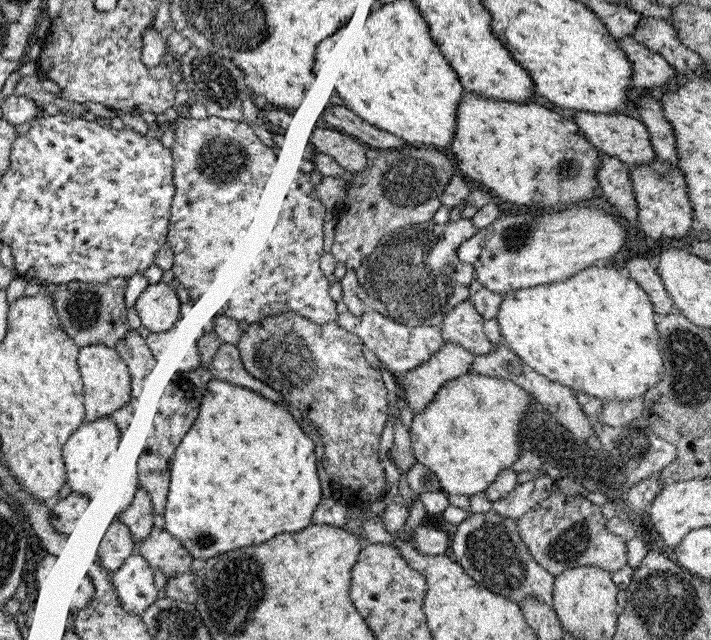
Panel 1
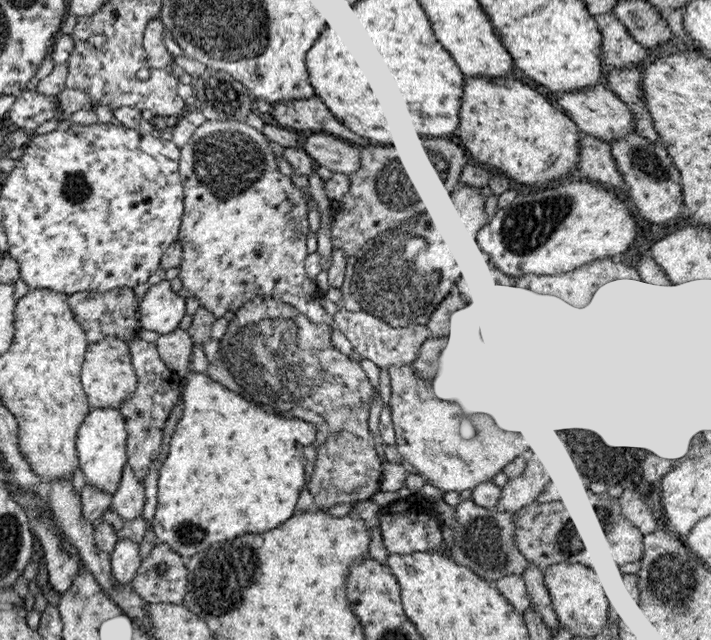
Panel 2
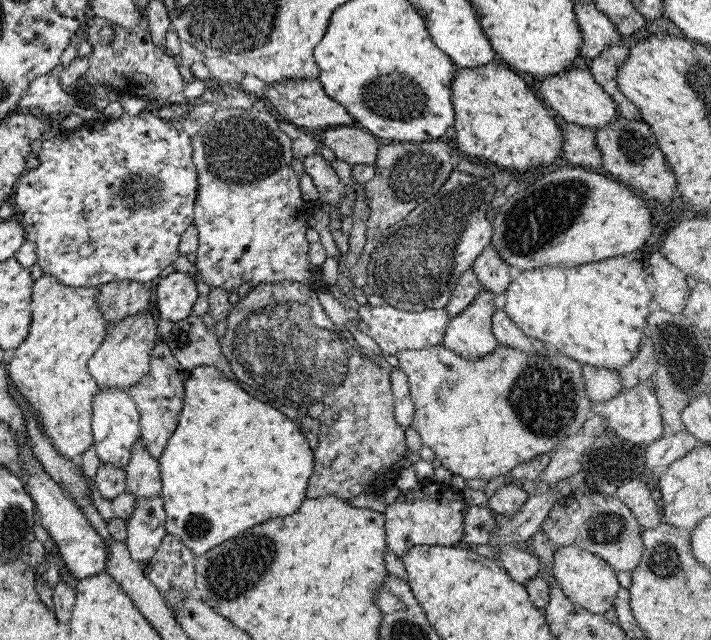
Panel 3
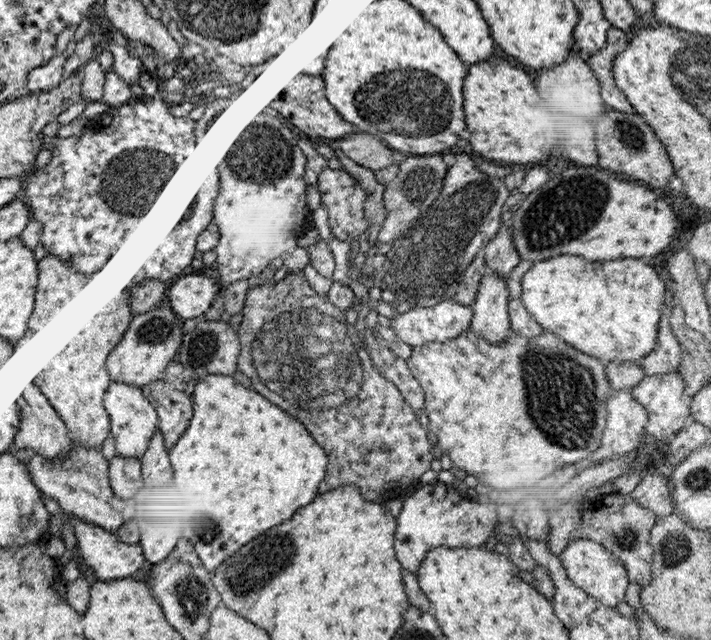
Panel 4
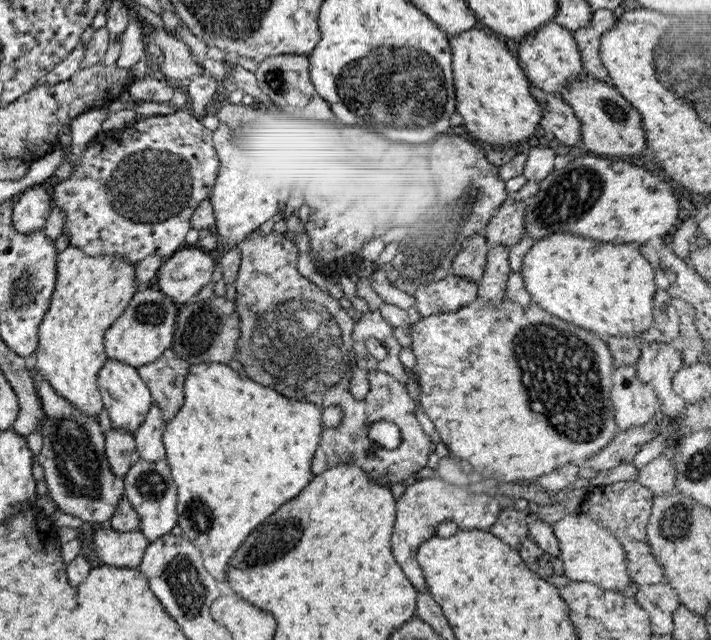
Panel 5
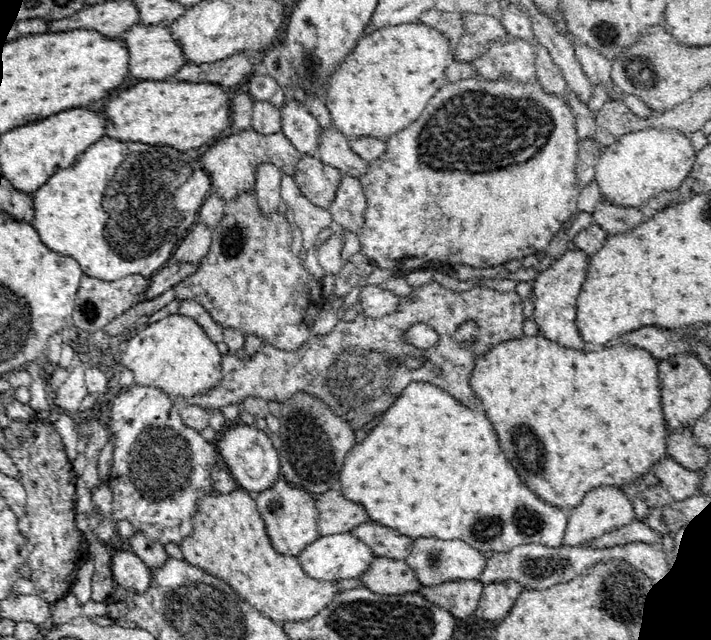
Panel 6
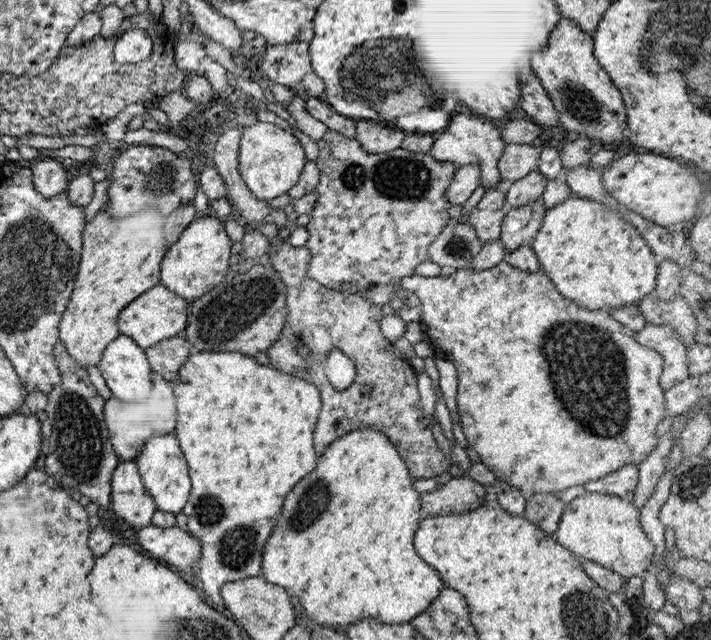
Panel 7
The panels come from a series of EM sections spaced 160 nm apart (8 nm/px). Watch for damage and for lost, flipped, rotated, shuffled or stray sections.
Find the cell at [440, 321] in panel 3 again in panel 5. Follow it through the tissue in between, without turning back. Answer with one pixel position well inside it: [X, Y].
[451, 292]

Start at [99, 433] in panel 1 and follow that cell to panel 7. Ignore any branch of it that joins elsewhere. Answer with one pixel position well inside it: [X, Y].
[124, 365]

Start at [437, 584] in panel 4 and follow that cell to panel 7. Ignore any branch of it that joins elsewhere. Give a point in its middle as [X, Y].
[540, 622]

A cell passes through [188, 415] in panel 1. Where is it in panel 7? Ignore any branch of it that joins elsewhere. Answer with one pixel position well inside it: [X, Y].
[165, 358]

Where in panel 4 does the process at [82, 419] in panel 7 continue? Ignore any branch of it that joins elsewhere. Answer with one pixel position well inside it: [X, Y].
[80, 483]

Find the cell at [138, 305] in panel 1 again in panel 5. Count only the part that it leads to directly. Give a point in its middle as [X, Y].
[183, 274]

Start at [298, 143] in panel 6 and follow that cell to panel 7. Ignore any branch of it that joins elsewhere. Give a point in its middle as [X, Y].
[527, 190]

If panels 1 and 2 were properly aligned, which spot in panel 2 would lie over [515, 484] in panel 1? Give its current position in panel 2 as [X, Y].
[493, 485]

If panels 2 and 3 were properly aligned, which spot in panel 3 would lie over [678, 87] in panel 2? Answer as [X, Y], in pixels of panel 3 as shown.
[674, 89]

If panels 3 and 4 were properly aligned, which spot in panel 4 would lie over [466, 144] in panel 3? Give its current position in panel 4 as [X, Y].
[474, 151]

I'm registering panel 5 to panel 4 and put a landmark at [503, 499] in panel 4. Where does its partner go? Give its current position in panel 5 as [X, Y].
[494, 491]

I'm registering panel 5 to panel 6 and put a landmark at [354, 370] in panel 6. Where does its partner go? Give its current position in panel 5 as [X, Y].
[308, 336]

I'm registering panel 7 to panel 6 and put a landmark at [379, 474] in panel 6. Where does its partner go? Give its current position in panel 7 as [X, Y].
[218, 394]

